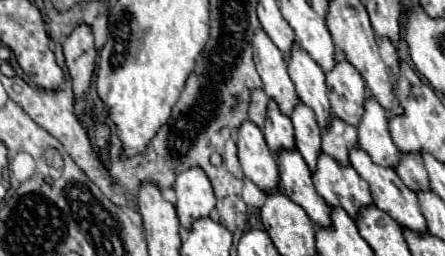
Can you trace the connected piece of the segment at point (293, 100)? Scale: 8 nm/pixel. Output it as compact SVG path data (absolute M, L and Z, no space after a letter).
M257 28L253 36L253 60L257 72L263 80L263 90L273 98L283 114L291 114L293 106L299 102L295 86L287 74L287 64L283 52L269 40L263 28Z

